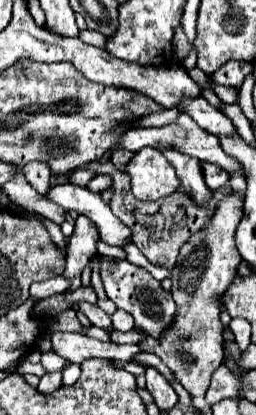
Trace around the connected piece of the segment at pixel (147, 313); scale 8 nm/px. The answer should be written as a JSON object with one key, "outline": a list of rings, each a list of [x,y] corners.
{"outline":[[[101,258],[99,266],[101,266],[101,280],[103,280],[109,300],[113,300],[117,304],[117,308],[129,312],[135,318],[135,326],[139,330],[143,330],[145,334],[149,334],[153,338],[163,336],[163,332],[169,328],[169,324],[173,324],[173,318],[177,314],[173,296],[169,292],[165,292],[161,288],[161,284],[145,268],[133,266],[127,260]]]}

